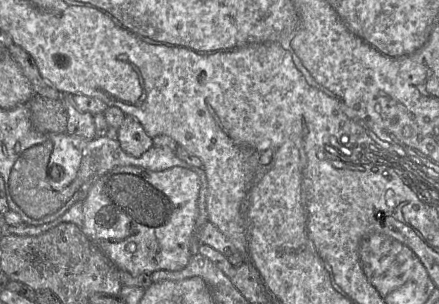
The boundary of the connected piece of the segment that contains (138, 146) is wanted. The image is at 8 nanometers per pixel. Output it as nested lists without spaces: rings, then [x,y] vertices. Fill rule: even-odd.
[[[134,117],[125,118],[116,132],[116,139],[124,152],[140,157],[153,146],[152,138],[145,132],[142,125]]]

